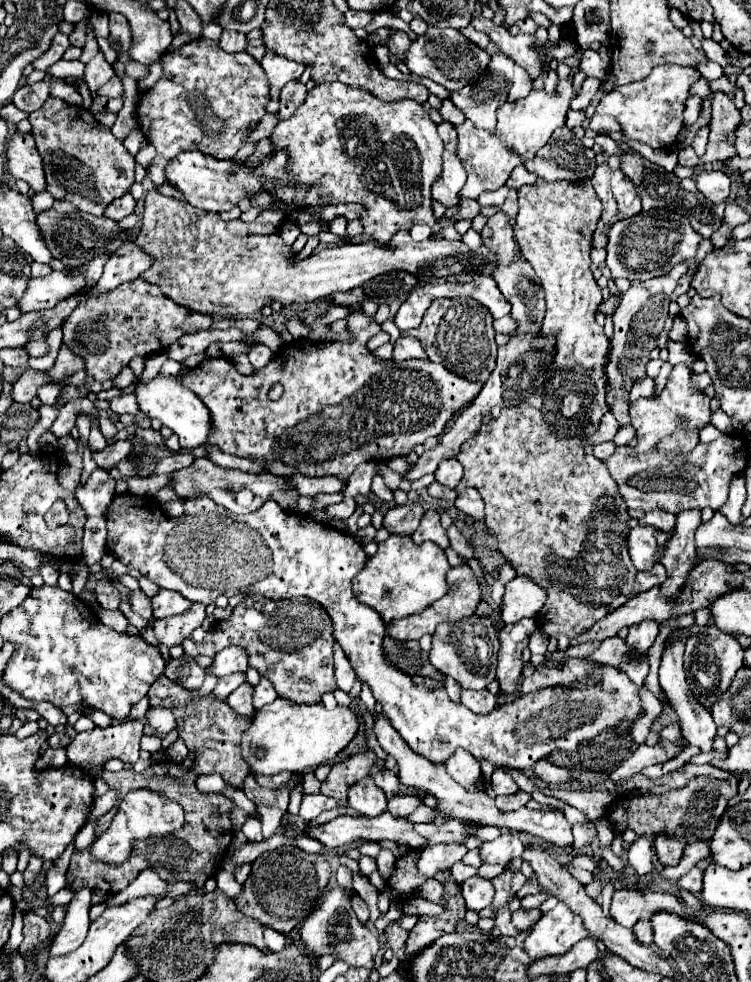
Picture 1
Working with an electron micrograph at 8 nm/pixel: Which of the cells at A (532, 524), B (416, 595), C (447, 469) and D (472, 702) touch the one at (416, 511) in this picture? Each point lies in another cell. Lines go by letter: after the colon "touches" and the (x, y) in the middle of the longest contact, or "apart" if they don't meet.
A: apart
B: touches (401, 534)
C: apart
D: apart

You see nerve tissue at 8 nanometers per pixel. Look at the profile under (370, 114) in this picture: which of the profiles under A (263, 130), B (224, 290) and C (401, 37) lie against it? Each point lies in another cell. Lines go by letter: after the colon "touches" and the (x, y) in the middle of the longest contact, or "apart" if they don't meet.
A: touches (273, 129)
B: touches (389, 240)
C: apart

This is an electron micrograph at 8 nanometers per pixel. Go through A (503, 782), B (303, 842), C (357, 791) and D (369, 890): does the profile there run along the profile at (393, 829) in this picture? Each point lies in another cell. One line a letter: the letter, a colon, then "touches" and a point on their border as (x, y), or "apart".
A: apart
B: touches (315, 839)
C: touches (374, 816)
D: apart

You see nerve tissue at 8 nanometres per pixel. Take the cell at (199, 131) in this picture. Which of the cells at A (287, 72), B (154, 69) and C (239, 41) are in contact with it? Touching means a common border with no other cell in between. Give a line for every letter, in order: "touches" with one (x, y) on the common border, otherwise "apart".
A: touches (266, 80)
B: touches (157, 80)
C: touches (228, 52)

